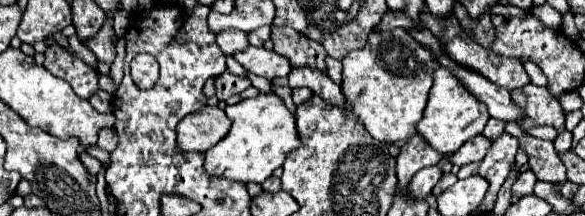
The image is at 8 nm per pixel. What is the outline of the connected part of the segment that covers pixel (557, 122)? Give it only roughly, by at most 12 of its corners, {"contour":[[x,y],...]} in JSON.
{"contour":[[525,84],[511,98],[527,110],[523,130],[565,128],[565,112],[547,88]]}

